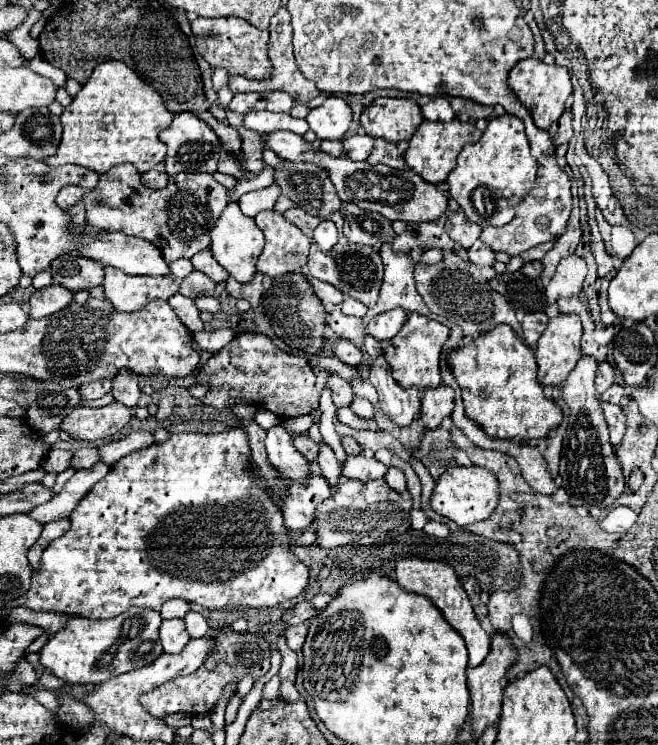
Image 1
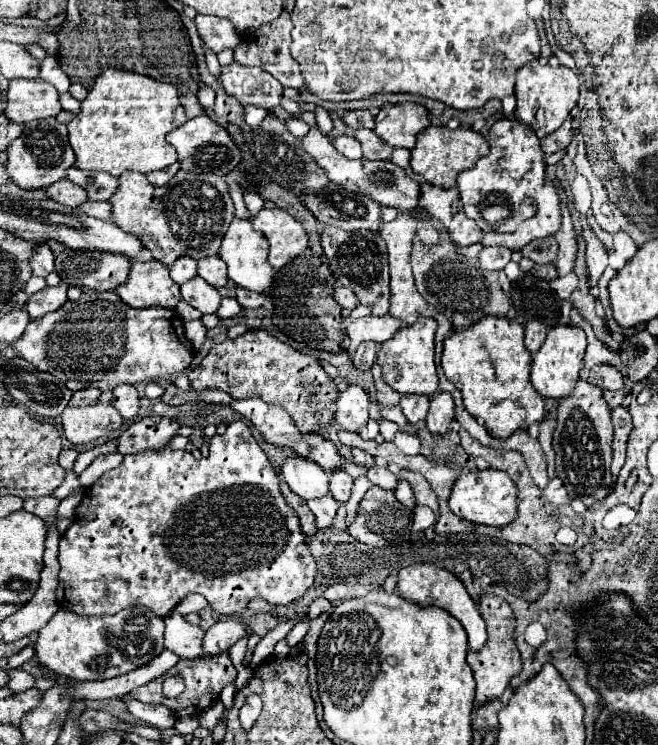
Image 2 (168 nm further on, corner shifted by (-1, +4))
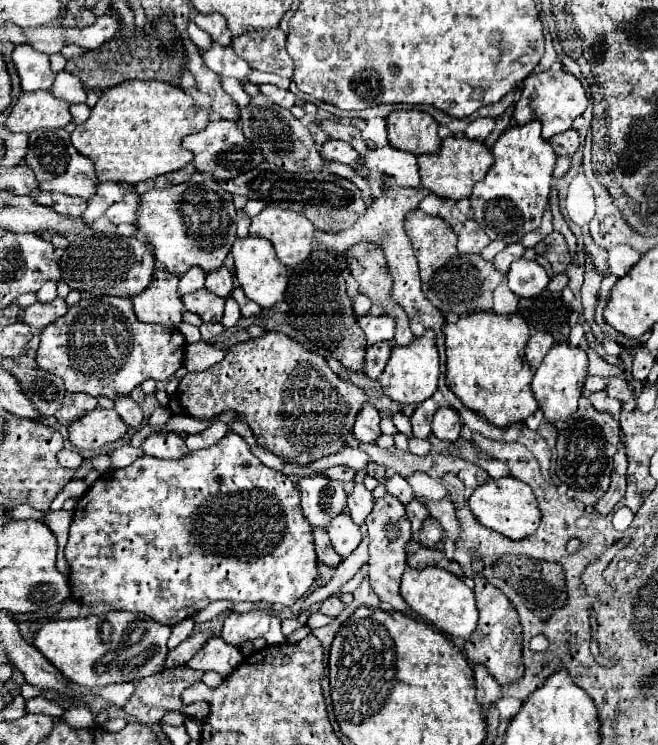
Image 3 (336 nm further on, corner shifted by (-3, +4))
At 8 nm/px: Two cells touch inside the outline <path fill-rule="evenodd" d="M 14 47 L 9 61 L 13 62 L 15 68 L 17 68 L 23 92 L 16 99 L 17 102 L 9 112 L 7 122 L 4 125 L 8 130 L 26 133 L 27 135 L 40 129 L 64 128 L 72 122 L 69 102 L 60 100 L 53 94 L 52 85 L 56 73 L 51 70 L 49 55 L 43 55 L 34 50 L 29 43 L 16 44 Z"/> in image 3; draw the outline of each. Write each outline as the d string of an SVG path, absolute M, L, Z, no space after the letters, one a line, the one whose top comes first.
M29 43L16 44L9 61L17 68L24 92L52 89L56 73L51 70L49 55L34 50Z
M52 89L21 92L5 126L26 133L40 129L64 128L72 122L69 102L54 96Z

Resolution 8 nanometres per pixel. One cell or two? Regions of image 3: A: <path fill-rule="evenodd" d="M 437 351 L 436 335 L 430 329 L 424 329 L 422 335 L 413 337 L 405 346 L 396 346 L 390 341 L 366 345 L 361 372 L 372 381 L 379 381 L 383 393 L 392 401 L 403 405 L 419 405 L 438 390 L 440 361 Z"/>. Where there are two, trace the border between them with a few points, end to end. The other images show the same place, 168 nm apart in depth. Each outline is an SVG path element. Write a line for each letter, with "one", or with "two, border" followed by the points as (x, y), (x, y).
A: two, border (393, 344), (390, 347), (388, 360), (378, 380)

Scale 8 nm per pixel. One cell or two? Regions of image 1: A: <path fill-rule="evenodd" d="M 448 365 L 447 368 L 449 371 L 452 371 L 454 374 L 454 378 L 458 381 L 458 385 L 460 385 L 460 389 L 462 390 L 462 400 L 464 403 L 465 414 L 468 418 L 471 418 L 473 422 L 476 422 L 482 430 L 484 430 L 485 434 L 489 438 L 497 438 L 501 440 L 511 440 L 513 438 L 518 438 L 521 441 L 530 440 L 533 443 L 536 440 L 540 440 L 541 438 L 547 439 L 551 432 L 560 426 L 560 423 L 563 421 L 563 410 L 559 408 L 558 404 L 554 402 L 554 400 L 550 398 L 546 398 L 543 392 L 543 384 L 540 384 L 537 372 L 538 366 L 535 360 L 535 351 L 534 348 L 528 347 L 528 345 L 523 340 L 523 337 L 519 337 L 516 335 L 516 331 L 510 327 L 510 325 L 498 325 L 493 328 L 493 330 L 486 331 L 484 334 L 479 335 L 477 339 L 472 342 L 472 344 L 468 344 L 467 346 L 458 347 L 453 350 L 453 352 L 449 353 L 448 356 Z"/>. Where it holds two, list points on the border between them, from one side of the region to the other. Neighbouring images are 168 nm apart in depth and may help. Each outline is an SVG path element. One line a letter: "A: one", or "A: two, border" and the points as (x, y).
A: one

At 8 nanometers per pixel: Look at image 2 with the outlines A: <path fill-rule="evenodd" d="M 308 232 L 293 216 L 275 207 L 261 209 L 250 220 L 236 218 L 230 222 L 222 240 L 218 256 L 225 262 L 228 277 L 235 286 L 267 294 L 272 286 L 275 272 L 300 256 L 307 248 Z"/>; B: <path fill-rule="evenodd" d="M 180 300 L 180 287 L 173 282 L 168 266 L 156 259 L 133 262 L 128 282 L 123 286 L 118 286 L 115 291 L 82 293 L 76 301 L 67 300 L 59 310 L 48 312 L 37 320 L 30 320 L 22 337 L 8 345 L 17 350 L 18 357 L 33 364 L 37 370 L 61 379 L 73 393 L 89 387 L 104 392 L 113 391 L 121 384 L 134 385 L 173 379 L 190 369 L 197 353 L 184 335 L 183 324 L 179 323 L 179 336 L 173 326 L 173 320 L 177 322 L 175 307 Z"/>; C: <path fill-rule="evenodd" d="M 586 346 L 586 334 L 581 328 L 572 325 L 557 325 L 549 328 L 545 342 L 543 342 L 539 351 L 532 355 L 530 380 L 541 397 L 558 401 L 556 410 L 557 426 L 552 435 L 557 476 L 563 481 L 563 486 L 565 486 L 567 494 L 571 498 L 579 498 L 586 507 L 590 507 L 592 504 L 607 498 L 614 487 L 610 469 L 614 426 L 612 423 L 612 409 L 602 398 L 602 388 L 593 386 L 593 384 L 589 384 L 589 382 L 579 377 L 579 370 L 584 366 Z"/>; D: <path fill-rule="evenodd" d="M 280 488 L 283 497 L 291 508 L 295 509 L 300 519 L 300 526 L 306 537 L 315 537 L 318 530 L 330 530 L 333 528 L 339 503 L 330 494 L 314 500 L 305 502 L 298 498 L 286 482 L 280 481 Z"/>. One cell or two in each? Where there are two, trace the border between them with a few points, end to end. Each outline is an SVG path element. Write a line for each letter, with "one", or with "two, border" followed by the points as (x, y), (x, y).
A: two, border (250, 220), (252, 227), (257, 229), (267, 240), (269, 246), (267, 261), (275, 271)
B: two, border (116, 291), (126, 305), (137, 308), (160, 306), (173, 311)
C: two, border (580, 379), (573, 387), (573, 391), (558, 401)
D: two, border (308, 502), (308, 508), (313, 515), (313, 521), (318, 529)

